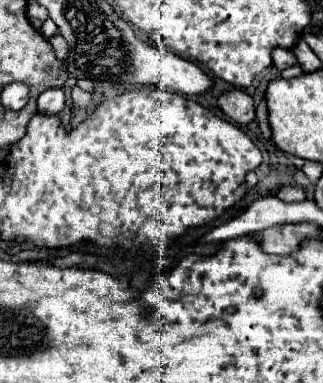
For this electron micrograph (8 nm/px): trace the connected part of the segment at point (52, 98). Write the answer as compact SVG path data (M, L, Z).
M50 88L39 96L38 111L41 114L49 114L49 116L59 116L61 110L65 108L65 101L66 96L62 89Z

